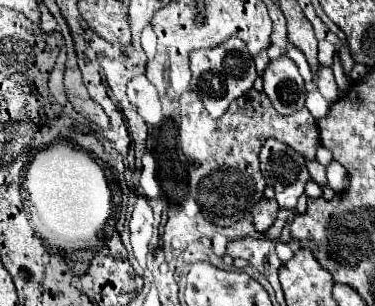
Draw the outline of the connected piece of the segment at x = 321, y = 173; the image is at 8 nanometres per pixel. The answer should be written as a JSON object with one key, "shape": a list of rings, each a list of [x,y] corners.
{"shape":[[[311,160],[311,162],[307,162],[307,168],[309,168],[309,174],[311,174],[311,178],[319,180],[319,184],[321,184],[321,186],[327,182],[327,178],[325,178],[325,166],[321,166],[317,160]]]}

